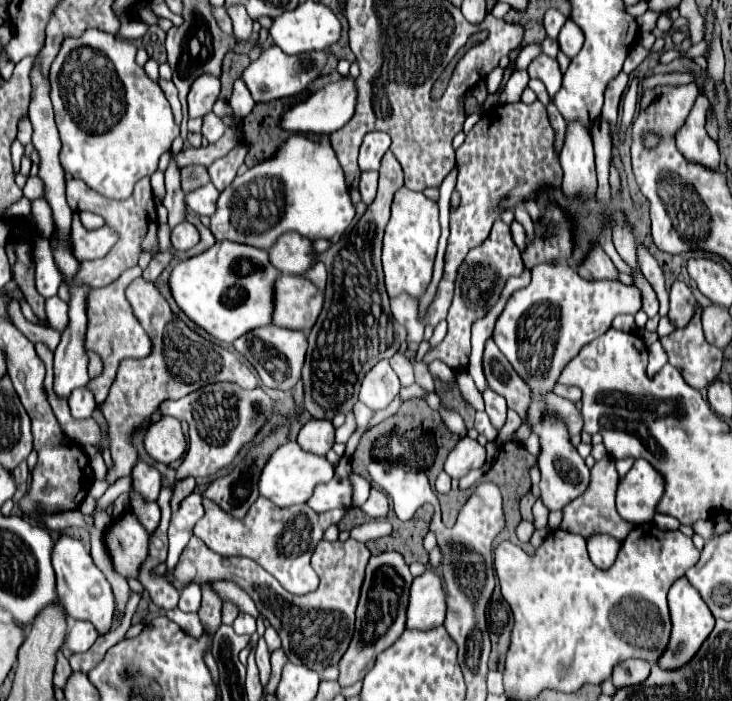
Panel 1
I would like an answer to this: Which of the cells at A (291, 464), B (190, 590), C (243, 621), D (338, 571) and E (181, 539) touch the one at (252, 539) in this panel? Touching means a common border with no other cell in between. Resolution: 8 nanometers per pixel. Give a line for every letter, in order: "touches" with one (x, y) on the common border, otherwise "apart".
A: touches (279, 506)
B: apart
C: apart
D: touches (266, 569)
E: touches (201, 518)

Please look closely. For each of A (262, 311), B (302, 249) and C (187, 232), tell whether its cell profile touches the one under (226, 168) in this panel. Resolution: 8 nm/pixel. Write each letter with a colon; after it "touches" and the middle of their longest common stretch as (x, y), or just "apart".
A: apart
B: apart
C: apart

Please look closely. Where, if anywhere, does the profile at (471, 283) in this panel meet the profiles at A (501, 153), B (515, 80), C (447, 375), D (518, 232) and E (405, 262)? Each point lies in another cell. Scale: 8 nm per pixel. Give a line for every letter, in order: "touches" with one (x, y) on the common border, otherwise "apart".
A: touches (462, 261)
B: apart
C: touches (444, 364)
D: touches (512, 238)
E: apart

